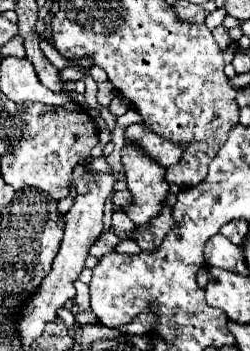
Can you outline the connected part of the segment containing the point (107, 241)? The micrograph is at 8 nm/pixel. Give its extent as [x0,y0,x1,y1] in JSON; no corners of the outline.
[91,231,121,259]

